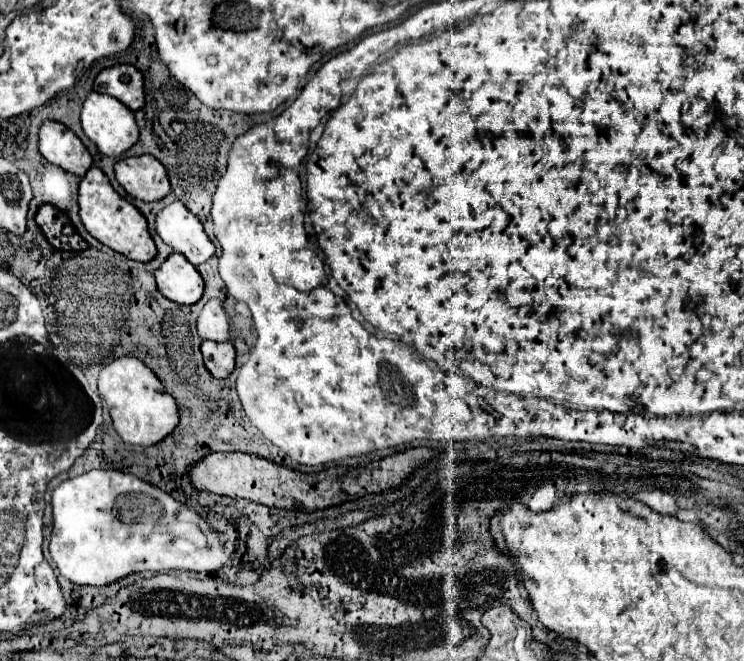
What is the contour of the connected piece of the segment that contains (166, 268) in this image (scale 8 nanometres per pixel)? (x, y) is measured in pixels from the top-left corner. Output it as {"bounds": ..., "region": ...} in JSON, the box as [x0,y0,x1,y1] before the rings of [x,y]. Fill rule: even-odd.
{"bounds":[154,253,204,305],"region":[[[172,253],[154,273],[154,277],[158,291],[180,305],[194,305],[204,293],[204,281],[198,269],[178,253]]]}

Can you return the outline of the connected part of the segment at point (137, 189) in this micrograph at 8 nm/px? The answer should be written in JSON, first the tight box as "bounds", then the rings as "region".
{"bounds":[114,155,170,203],"region":[[[152,155],[128,157],[114,167],[118,183],[126,193],[138,201],[152,203],[160,201],[170,193],[170,179],[164,165]]]}

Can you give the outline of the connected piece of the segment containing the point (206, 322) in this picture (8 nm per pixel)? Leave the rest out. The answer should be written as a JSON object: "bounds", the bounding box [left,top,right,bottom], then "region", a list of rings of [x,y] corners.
{"bounds":[198,299,230,343],"region":[[[210,299],[204,309],[198,315],[198,335],[202,339],[210,339],[216,343],[230,341],[230,331],[228,331],[228,319],[222,307],[222,301]]]}

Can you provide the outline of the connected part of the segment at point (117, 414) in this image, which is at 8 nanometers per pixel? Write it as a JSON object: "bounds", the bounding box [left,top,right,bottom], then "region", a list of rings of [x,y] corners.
{"bounds":[98,355,180,447],"region":[[[124,355],[124,359],[114,359],[100,371],[98,389],[110,407],[112,425],[124,443],[150,447],[176,429],[180,419],[176,401],[168,395],[168,391],[164,391],[164,385],[144,361],[130,355]]]}

